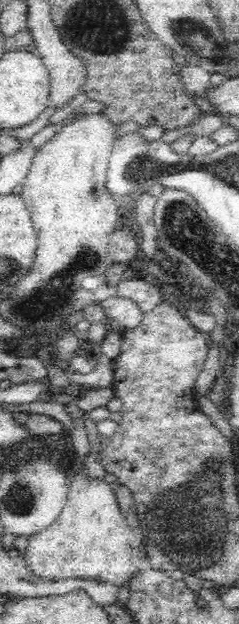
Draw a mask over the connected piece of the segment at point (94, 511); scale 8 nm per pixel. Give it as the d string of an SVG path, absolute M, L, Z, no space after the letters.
M75 402L62 406L70 417L72 427L67 429L75 449L74 470L68 482L68 495L61 514L49 527L37 531L29 538L25 553L29 568L42 579L63 581L75 577L97 579L115 583L126 589L129 579L142 566L138 557L141 542L137 533L126 523L117 494L104 479L89 476L85 459L91 453L89 437L85 430L85 412Z

